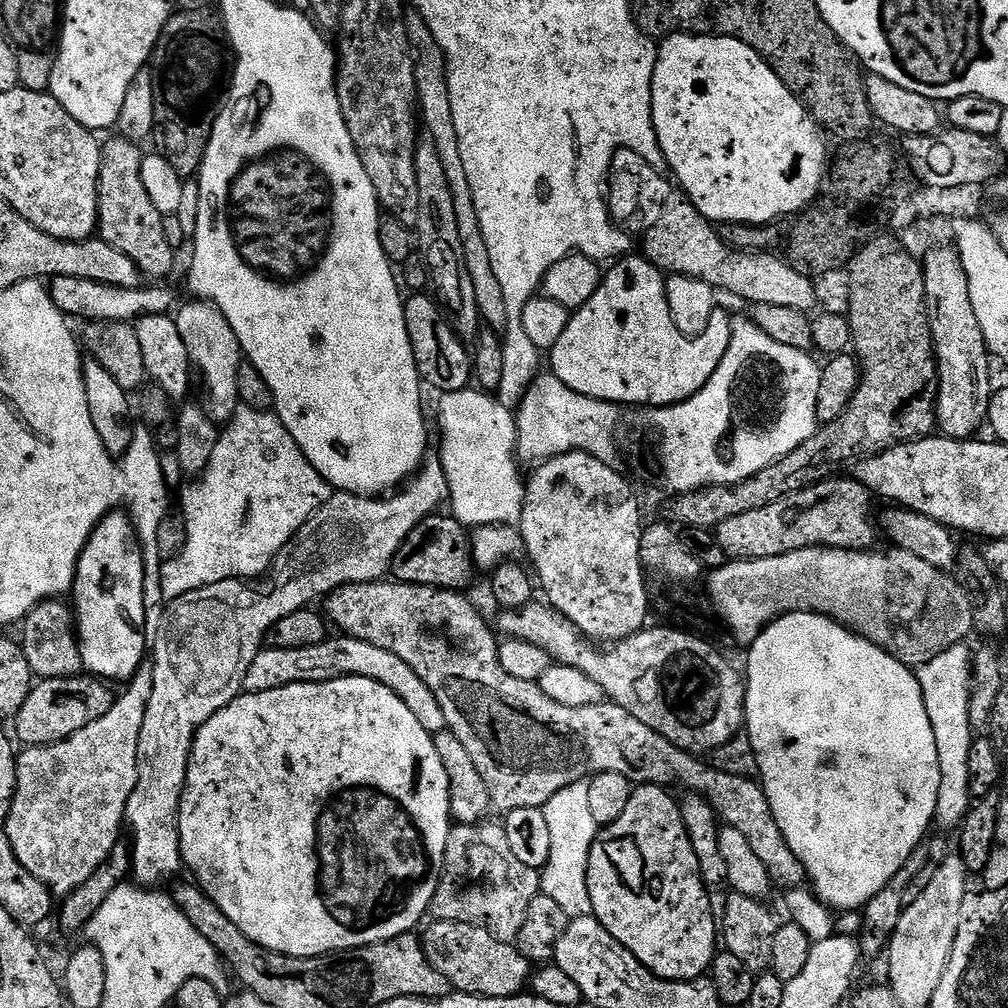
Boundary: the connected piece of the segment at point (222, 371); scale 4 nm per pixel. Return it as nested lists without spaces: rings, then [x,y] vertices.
[[[192,298],[189,301],[189,304],[182,305],[174,312],[178,334],[182,334],[182,342],[186,342],[193,369],[204,375],[204,388],[208,391],[208,397],[202,400],[204,413],[213,422],[227,422],[238,407],[238,370],[242,363],[240,343],[234,334],[234,326],[226,322],[226,316],[215,304],[203,298]]]

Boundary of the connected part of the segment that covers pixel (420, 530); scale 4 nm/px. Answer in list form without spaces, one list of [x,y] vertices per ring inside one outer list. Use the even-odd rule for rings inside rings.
[[[451,514],[440,515],[430,515],[421,524],[414,526],[392,560],[390,576],[393,581],[453,590],[464,590],[471,582],[474,565],[469,529]]]

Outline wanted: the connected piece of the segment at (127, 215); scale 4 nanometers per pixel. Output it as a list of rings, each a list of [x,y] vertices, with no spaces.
[[[115,138],[103,145],[100,154],[100,189],[98,190],[99,239],[114,250],[126,254],[148,276],[168,276],[176,264],[174,245],[166,242],[164,216],[150,202],[146,186],[142,186],[142,162],[145,153],[135,140]]]

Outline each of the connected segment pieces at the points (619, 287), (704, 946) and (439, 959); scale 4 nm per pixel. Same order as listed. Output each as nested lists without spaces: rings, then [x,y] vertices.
[[[629,254],[617,259],[609,268],[612,269],[603,273],[598,290],[590,302],[569,315],[562,338],[558,338],[556,345],[550,349],[551,375],[557,376],[578,394],[621,406],[648,404],[649,409],[665,408],[667,404],[677,404],[698,394],[714,370],[718,370],[718,362],[722,362],[726,350],[730,348],[733,319],[717,312],[710,318],[710,326],[706,326],[700,336],[682,334],[682,330],[674,326],[674,318],[670,318],[665,273],[640,254]]]
[[[659,784],[633,787],[626,810],[617,820],[597,831],[590,850],[586,886],[590,890],[592,915],[642,966],[663,980],[693,981],[712,967],[712,957],[718,951],[718,925],[711,914],[710,892],[700,877],[698,854],[694,854],[694,846],[690,846],[690,834],[686,834],[677,797],[668,792],[671,791]]]
[[[433,919],[432,925],[428,929],[425,927],[422,932],[424,949],[426,950],[426,958],[430,962],[430,966],[434,966],[434,970],[438,970],[438,974],[442,974],[442,978],[446,978],[446,982],[450,982],[453,989],[457,992],[465,992],[471,996],[485,996],[486,998],[510,998],[511,996],[519,996],[529,987],[530,977],[534,971],[533,965],[528,959],[517,950],[515,943],[507,944],[498,938],[494,938],[494,934],[490,934],[488,929],[479,924],[467,924],[466,922],[450,922],[449,920]]]

